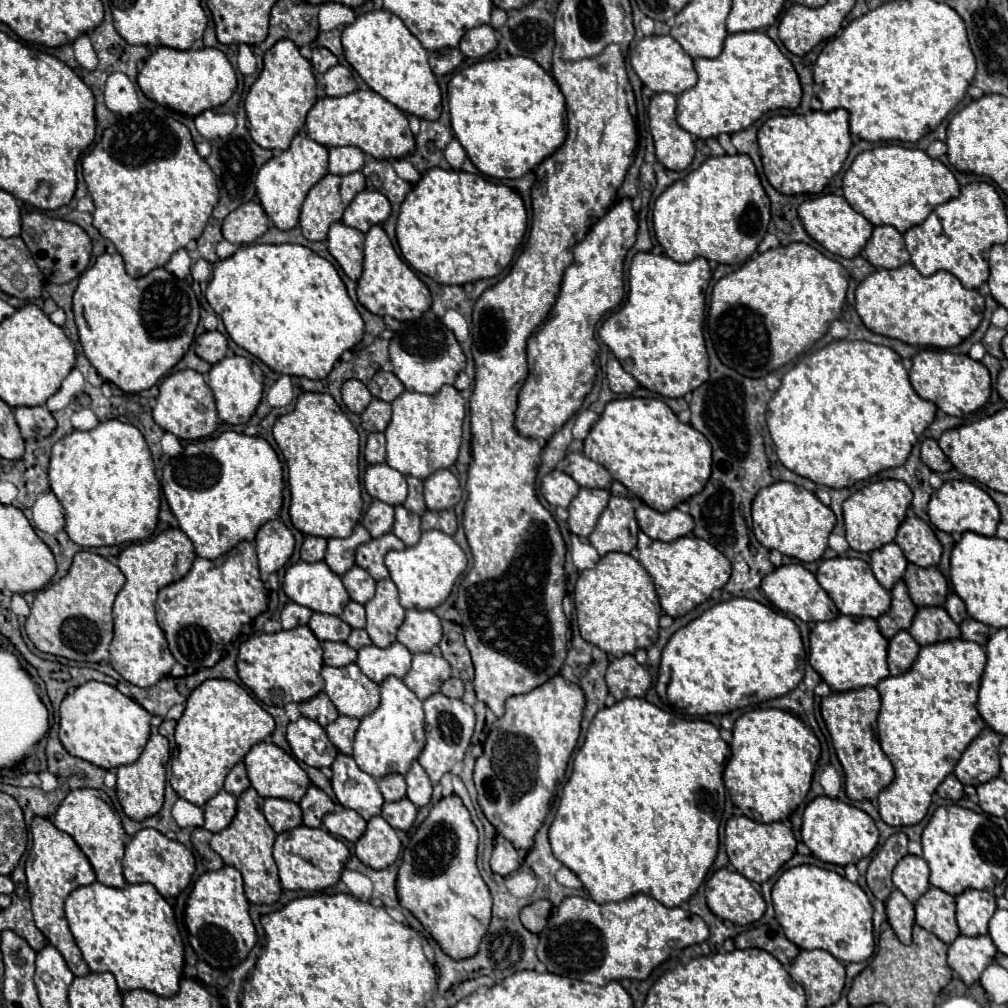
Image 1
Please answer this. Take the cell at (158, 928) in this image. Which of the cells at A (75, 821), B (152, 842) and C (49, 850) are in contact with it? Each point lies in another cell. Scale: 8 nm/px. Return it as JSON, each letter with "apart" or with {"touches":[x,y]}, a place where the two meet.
{"A":{"touches":[110,885]},"B":{"touches":[153,887]},"C":{"touches":[68,925]}}

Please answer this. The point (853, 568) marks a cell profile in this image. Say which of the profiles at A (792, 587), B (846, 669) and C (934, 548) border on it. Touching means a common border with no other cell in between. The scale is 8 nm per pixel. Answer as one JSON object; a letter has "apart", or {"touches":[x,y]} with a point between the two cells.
{"A":{"touches":[827,595]},"B":{"touches":[859,616]},"C":"apart"}

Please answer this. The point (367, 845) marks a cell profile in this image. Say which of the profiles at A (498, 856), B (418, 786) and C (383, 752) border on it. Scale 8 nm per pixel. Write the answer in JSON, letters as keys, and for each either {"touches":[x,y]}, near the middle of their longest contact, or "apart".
{"A":"apart","B":"apart","C":"apart"}

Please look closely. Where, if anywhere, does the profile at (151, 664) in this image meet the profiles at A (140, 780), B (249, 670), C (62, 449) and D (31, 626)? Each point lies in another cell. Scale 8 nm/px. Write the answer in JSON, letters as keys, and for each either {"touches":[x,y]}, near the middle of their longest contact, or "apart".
{"A":"apart","B":"apart","C":{"touches":[137,540]},"D":{"touches":[112,609]}}

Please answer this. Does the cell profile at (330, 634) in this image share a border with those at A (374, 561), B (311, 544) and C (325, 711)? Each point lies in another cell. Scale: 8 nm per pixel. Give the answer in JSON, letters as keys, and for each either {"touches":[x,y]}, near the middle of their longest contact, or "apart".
{"A":"apart","B":"apart","C":"apart"}

